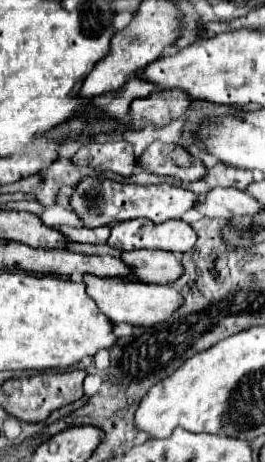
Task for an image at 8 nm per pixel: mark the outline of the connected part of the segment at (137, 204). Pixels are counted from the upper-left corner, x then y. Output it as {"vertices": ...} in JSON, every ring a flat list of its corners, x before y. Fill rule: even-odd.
{"vertices":[[84,178,78,188,74,190,72,210,84,220,88,228,96,228,102,224,124,222,132,218,148,218,152,222,166,222,172,218,182,218,182,214,198,204,198,196,186,188,172,186,172,184,158,184,158,186,136,186,136,184,122,184,104,178]]}

